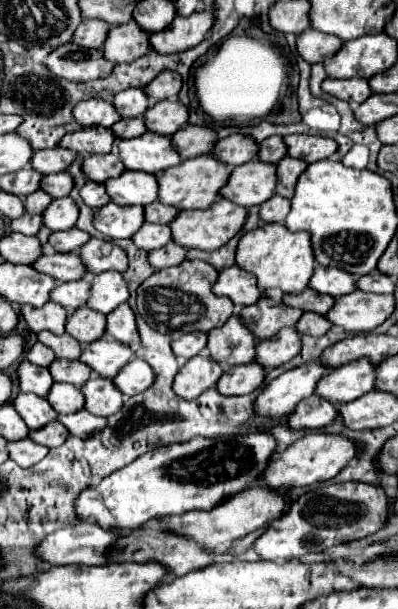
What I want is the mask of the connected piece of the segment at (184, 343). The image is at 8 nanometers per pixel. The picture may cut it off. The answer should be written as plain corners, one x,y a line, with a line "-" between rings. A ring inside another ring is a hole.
194,331
194,333
188,333
184,337
180,337
178,341
172,341
172,353
176,357
194,357
198,353
204,351
204,341
206,341
206,333
202,331

